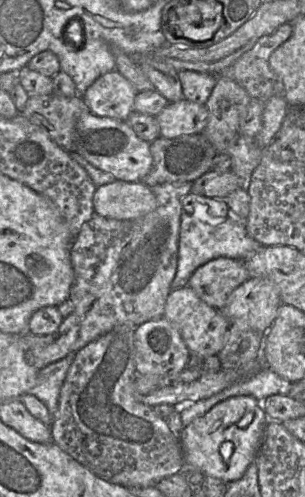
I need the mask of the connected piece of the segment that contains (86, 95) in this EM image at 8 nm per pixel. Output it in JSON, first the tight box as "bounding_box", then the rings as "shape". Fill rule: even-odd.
{"bounding_box":[81,69,136,121],"shape":[[[114,69],[97,78],[81,96],[93,114],[125,121],[134,111],[136,94],[132,83]]]}

